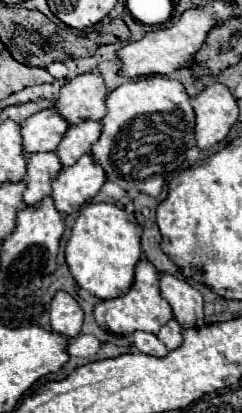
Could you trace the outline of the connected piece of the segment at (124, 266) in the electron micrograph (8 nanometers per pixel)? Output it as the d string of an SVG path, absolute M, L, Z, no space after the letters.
M89 203L81 209L65 247L73 279L99 299L115 299L133 283L135 263L141 259L141 229L131 213L109 203Z

